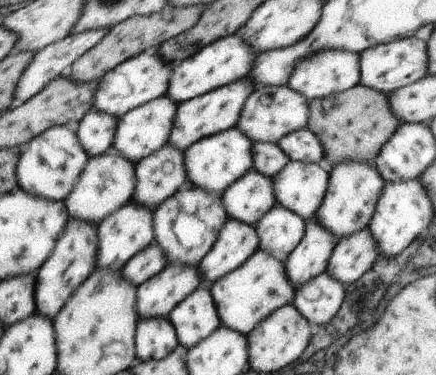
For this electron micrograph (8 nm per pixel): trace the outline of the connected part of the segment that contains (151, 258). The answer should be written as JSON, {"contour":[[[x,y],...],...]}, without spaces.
{"contour":[[[153,243],[130,258],[120,272],[122,278],[126,278],[130,284],[138,287],[159,274],[167,266],[167,263],[164,250],[158,244]]]}

